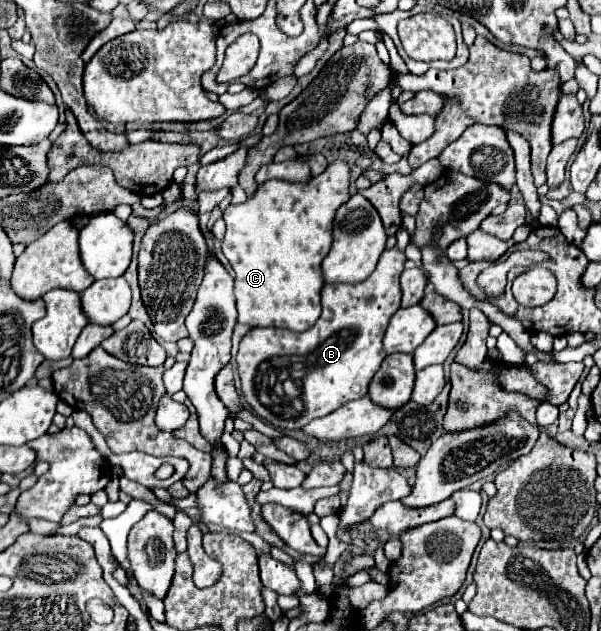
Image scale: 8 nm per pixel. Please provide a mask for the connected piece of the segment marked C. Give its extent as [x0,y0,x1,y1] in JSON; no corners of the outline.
[223,160,351,332]

